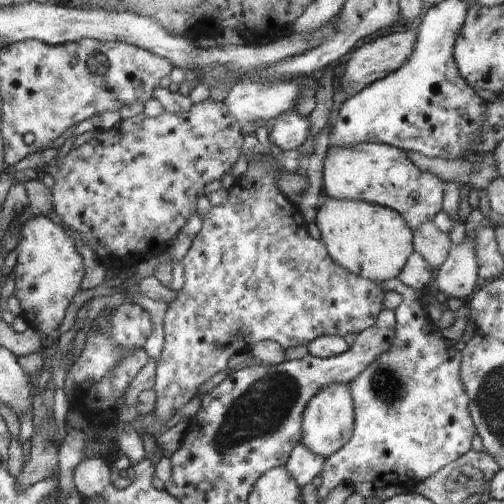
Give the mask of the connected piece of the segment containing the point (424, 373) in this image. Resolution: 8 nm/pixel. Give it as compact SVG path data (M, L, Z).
M398 277L384 280L382 288L394 290L402 296L402 303L395 310L396 336L388 352L379 356L358 378L350 383L352 400L355 401L355 430L350 442L324 459L322 465L322 484L317 489L319 500L324 500L334 487L340 483L359 484L368 482L376 489L392 484L415 486L417 483L434 476L446 464L458 460L470 450L470 442L475 424L468 416L467 386L462 378L463 353L456 352L452 342L446 348L446 338L440 336L436 324L430 320L409 286L402 284Z

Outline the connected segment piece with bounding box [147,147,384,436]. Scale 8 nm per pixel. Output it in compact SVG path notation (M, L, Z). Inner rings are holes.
M259 147L260 156L256 156L254 162L248 163L248 170L245 174L242 174L230 188L227 189L226 202L222 202L218 206L210 206L206 216L202 221L202 228L196 237L192 241L192 245L187 254L181 260L184 264L184 288L180 291L176 291L176 298L167 304L167 311L164 315L163 329L164 329L164 346L160 358L156 362L155 371L155 386L154 392L156 392L156 406L153 418L154 423L148 427L148 433L151 435L160 434L164 424L172 418L172 410L178 410L182 408L194 394L196 390L208 380L212 378L216 372L224 370L230 356L238 354L238 352L250 353L252 347L256 343L262 340L276 341L282 348L292 348L294 346L307 346L312 340L318 339L320 336L326 336L326 334L336 335L344 337L346 334L360 334L362 331L366 331L367 328L375 326L376 316L382 314L382 302L384 302L384 292L382 288L378 286L377 282L373 280L365 279L361 276L356 276L352 272L348 272L348 269L342 268L339 264L336 264L335 260L326 252L327 245L322 242L322 239L314 240L306 228L306 220L298 208L298 205L292 203L283 195L283 192L276 186L276 168L284 168L288 172L295 172L299 167L305 165L305 158L302 152L298 152L298 149L283 151L279 157L265 155Z

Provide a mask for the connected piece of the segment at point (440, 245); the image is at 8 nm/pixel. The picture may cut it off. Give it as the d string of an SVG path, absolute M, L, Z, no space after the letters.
M433 220L424 223L422 227L415 231L415 248L420 256L427 260L434 271L437 271L446 260L453 242L449 235L438 230Z

